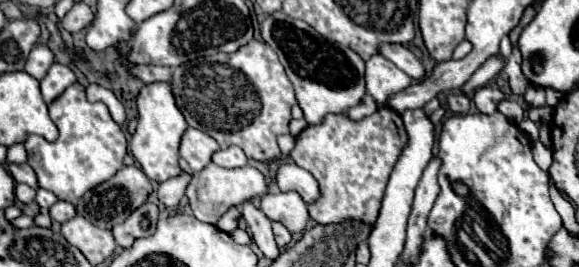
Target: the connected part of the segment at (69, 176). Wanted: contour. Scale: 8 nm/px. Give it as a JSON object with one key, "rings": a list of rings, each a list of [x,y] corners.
{"rings":[[[80,82],[68,86],[56,100],[50,102],[48,108],[60,134],[54,142],[30,134],[24,140],[28,164],[34,168],[40,188],[50,190],[60,200],[74,204],[86,190],[106,182],[124,166],[126,138],[102,102],[88,102],[86,88]]]}

